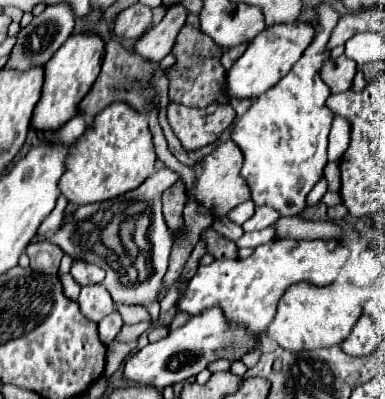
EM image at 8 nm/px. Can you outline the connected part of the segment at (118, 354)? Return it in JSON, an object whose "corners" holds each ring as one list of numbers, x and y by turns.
{"corners":[[112,342,110,346,108,346,108,350,106,350,106,370,104,370,104,374,106,376,112,376,118,368,120,368,120,364,124,362,124,358,132,352,136,348,136,342,128,342,128,344,124,344,124,342]]}

